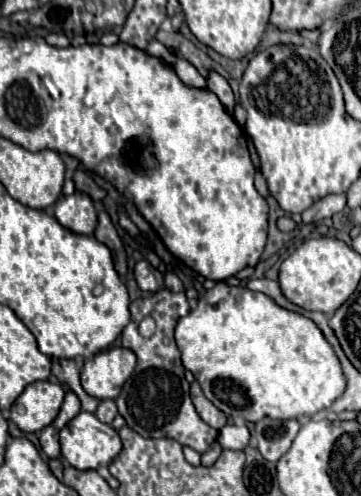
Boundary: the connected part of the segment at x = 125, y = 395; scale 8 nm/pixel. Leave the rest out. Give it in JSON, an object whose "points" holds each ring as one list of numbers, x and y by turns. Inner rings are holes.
{"points":[[168,288,148,298,138,298,130,304,132,320,122,330,122,346,130,348,136,354,138,364,128,382,122,386,122,392,116,398,116,406,126,424,140,436,172,438,182,446,190,446,198,454,204,454,210,448,210,444,218,438,218,432,198,416,190,400,190,384,186,380,180,350,174,340,174,326,184,314,188,314,188,310,190,306,186,302,186,294,176,294],[146,316,152,316,156,322,156,332,150,338,142,338,138,332,138,322]]}

